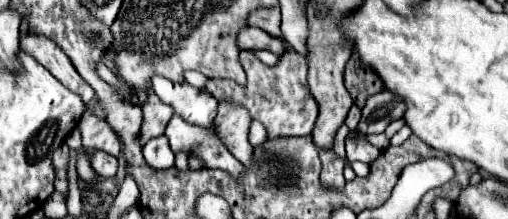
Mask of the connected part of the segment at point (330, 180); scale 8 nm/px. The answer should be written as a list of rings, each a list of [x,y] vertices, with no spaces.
[[[319,152],[321,162],[323,162],[323,170],[321,170],[321,184],[323,188],[329,190],[341,190],[345,186],[345,178],[343,178],[343,160],[337,160],[337,156],[331,152]]]

